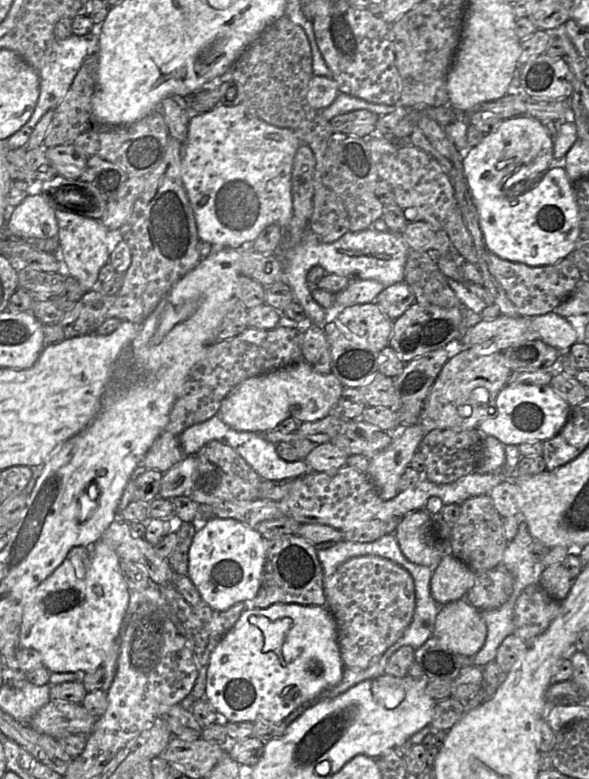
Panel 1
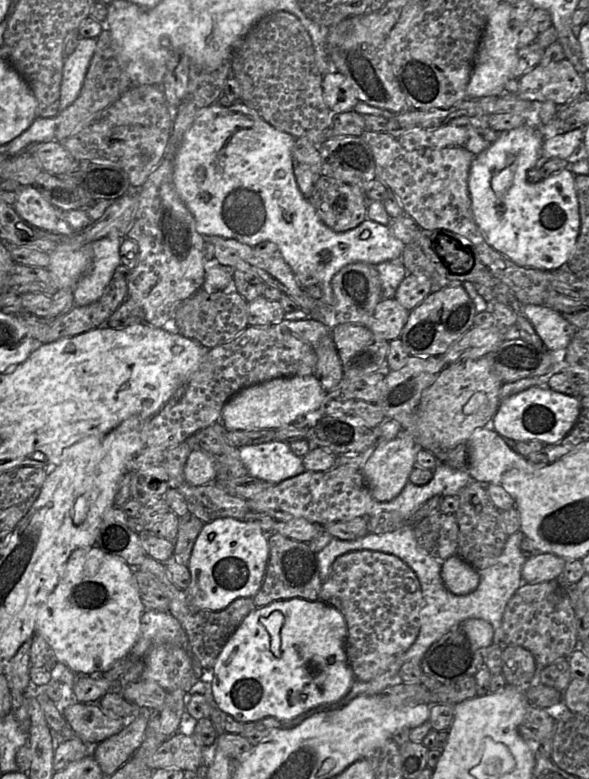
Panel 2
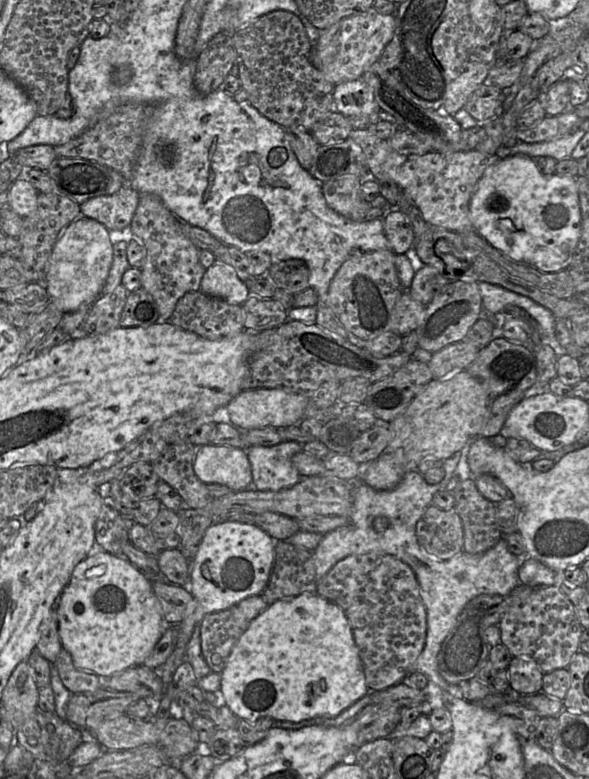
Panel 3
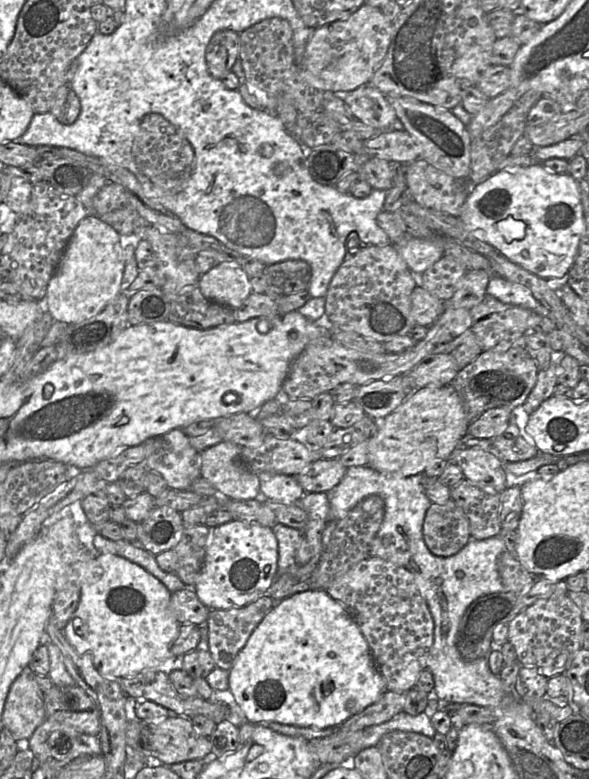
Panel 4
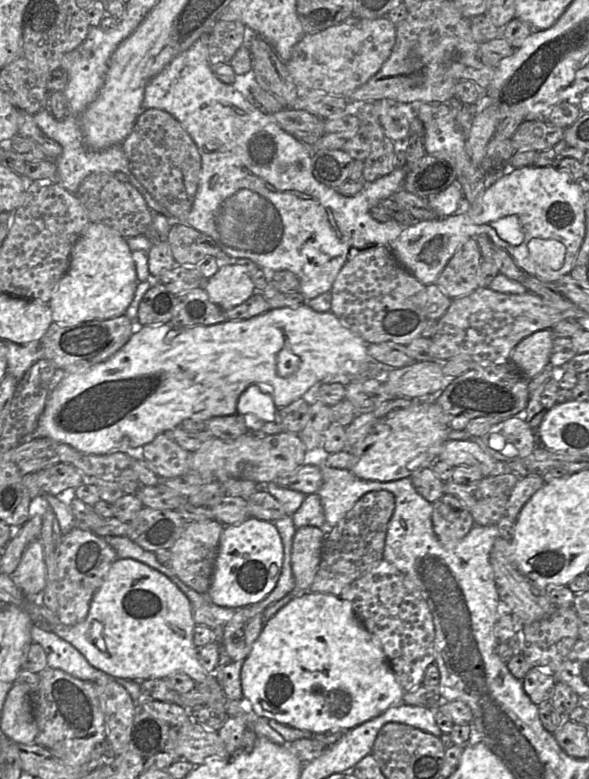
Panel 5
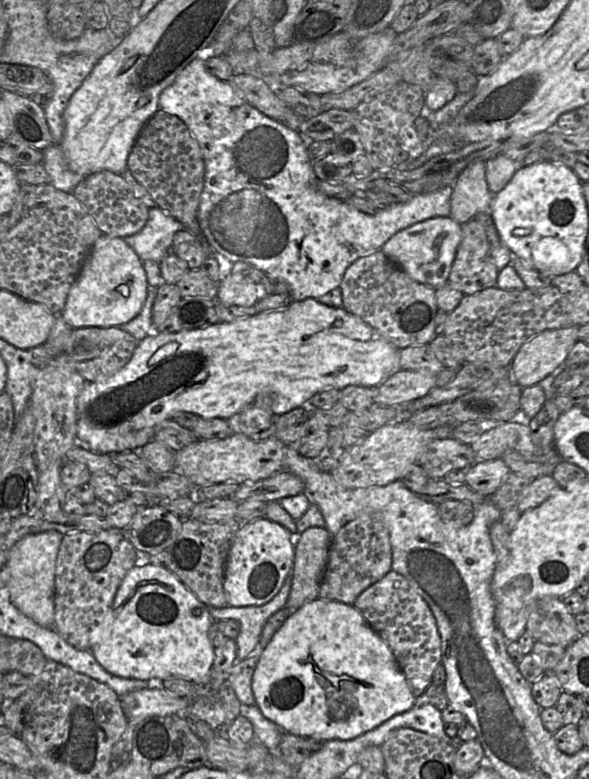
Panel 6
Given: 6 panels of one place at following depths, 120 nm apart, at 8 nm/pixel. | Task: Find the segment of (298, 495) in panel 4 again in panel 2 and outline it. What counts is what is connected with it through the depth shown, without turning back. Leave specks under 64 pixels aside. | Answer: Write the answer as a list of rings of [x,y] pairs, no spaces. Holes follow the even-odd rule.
[[[272,440],[238,448],[248,475],[271,484],[297,476],[305,471],[302,458],[296,456],[289,443]]]

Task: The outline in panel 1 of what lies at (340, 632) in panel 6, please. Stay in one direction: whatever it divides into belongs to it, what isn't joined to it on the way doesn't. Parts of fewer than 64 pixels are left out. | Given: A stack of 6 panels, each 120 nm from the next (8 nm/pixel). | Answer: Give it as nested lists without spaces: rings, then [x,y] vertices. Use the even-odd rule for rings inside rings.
[[[276,603],[267,608],[246,608],[210,655],[205,698],[228,722],[283,722],[304,702],[337,686],[345,666],[338,645],[334,617],[325,606]]]

